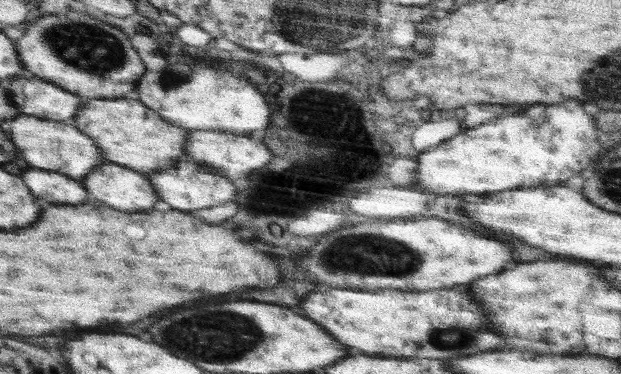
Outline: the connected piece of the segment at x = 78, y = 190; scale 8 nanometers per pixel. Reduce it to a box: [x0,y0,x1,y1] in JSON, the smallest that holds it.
[22,167,93,204]

